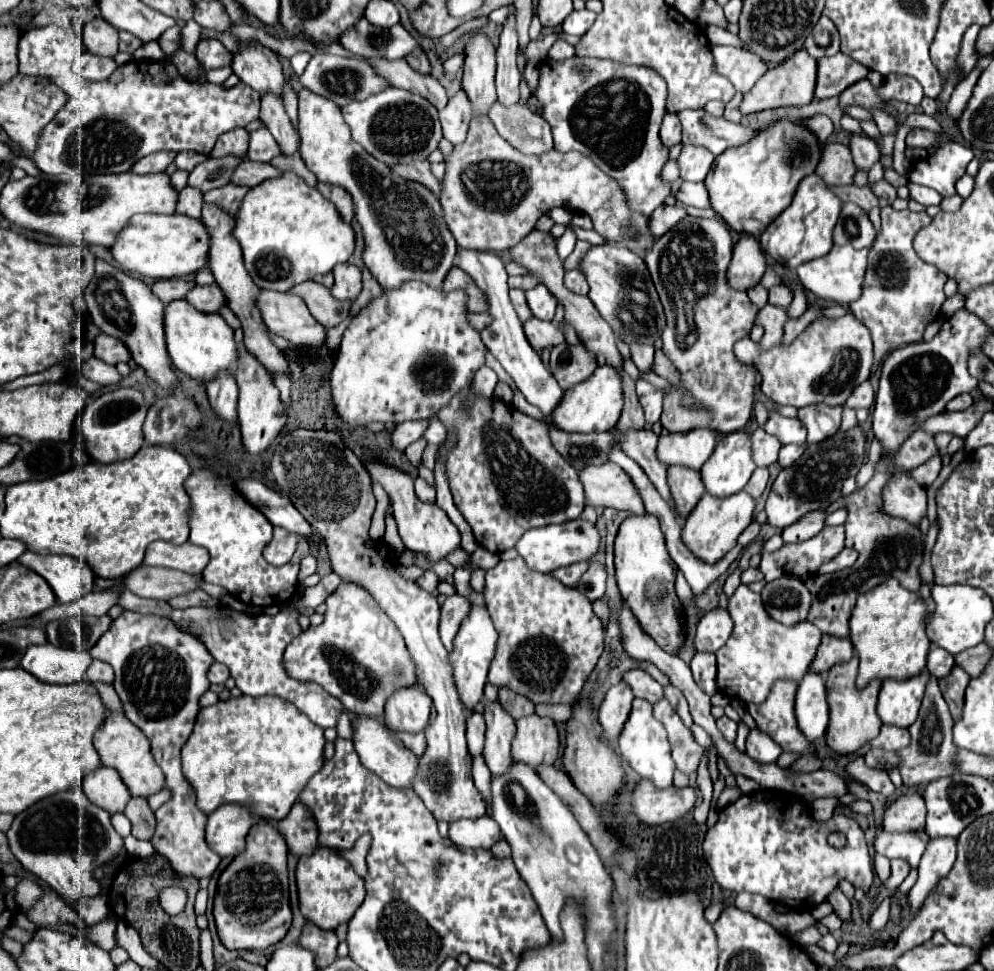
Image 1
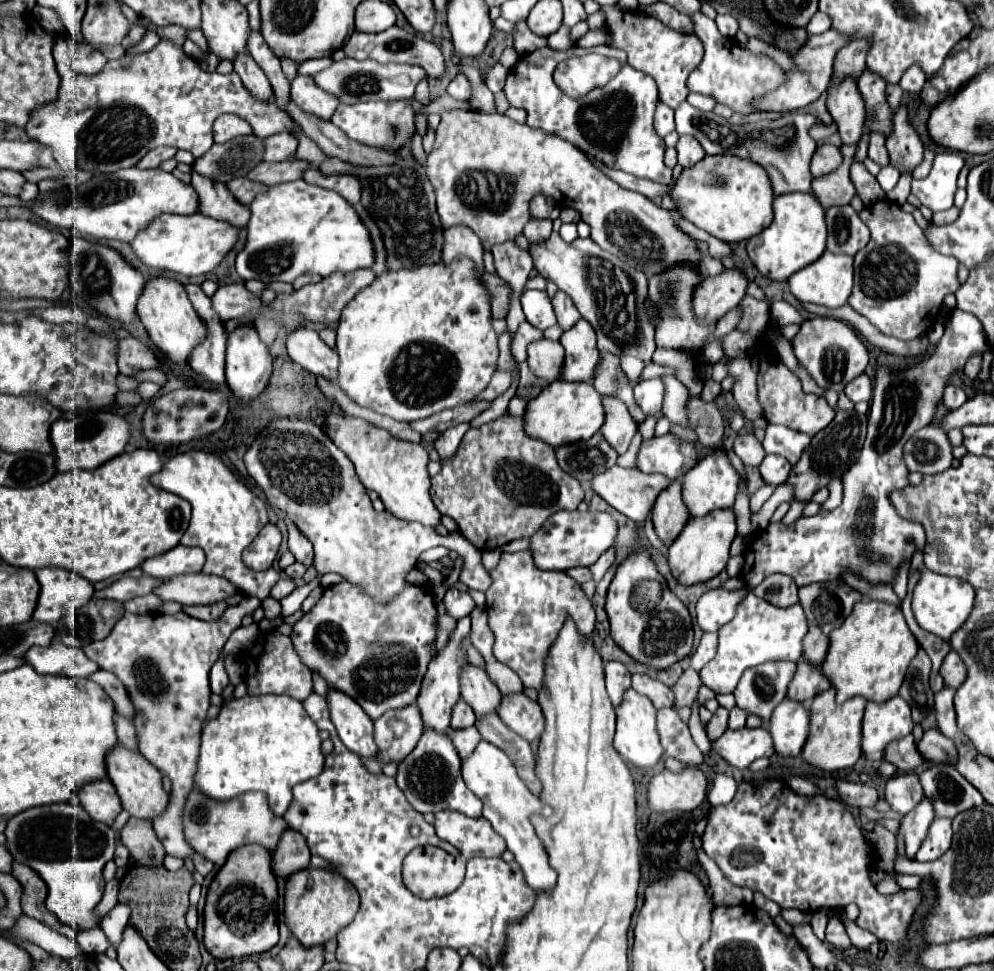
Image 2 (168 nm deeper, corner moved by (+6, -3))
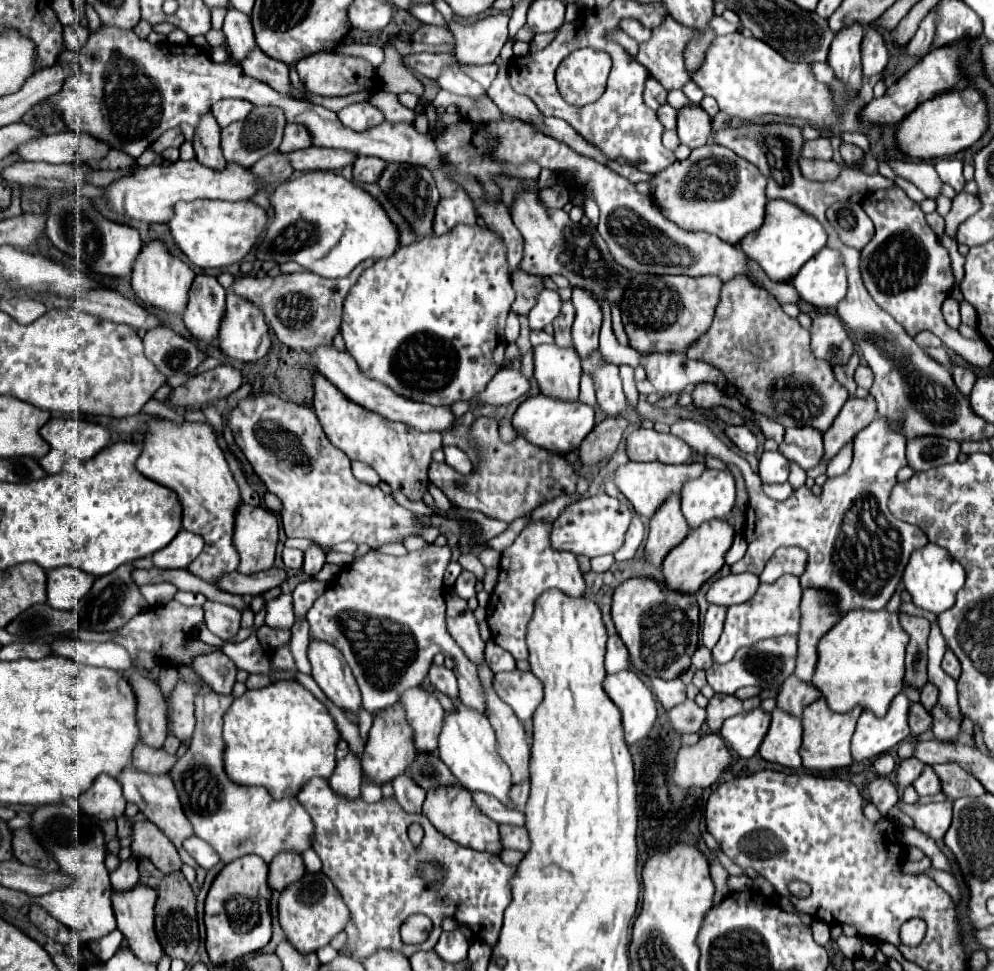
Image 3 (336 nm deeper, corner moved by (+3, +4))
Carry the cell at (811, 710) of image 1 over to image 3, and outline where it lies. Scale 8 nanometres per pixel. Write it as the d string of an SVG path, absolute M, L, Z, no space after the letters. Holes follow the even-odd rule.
M780 707L772 711L770 729L760 745L762 759L778 763L790 769L800 767L800 745L802 745L802 721L790 713L782 713Z

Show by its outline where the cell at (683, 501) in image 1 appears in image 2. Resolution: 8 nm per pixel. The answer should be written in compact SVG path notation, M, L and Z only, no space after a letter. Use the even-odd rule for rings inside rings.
M677 480L657 496L653 506L653 528L665 546L671 546L673 540L683 532L687 520L689 514L681 500L681 482Z

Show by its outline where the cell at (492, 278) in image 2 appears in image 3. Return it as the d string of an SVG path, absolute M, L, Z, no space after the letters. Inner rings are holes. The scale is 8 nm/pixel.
M520 269L512 271L510 279L512 279L514 293L516 293L516 301L512 303L512 311L516 315L526 315L534 307L536 293L542 291L542 279L536 275L528 275Z

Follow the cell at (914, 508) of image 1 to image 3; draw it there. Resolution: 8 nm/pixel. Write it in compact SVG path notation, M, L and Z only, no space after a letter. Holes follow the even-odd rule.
M876 417L862 433L856 435L856 439L854 439L854 459L852 459L850 469L842 477L828 478L822 486L822 495L818 495L818 497L804 485L798 491L794 491L786 501L768 499L762 493L760 477L750 469L748 461L742 459L740 455L732 453L712 433L712 429L708 425L704 425L700 421L678 419L670 427L670 433L684 439L700 455L710 453L714 457L720 457L724 463L734 463L744 475L748 495L750 495L750 503L748 503L748 511L746 511L746 529L744 529L744 537L748 541L748 551L738 563L734 563L730 567L732 573L748 571L748 573L760 575L764 565L770 561L770 557L774 555L776 549L780 549L780 547L800 547L808 553L808 565L806 565L806 571L800 577L802 587L804 589L806 587L824 587L824 589L836 591L838 601L840 601L840 609L844 609L844 613L846 613L846 611L852 611L852 609L874 609L876 611L876 609L886 607L892 593L896 591L896 585L900 583L900 579L904 575L904 569L910 561L910 555L916 549L922 549L928 543L928 537L920 527L896 519L888 511L888 505L886 505L892 487L898 483L896 473L902 467L906 467L906 457L904 457L906 437L904 437L904 431L902 431L902 423L904 423L904 419L894 419L892 421L892 419Z

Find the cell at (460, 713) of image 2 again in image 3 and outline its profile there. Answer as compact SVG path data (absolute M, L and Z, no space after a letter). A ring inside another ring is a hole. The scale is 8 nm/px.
M430 667L430 673L428 673L428 681L444 695L448 695L452 701L458 701L460 699L460 693L458 693L458 681L456 681L456 675L454 671L446 669L446 667Z

